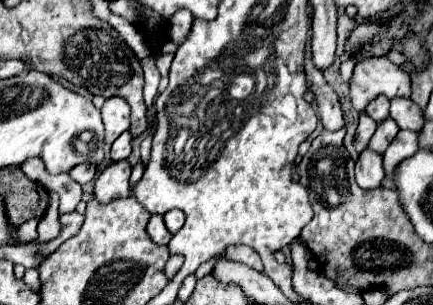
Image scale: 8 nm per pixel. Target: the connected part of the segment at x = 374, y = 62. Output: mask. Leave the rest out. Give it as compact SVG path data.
M387 57L359 61L349 83L349 97L357 111L363 111L377 95L387 95L389 99L411 95L409 75Z

